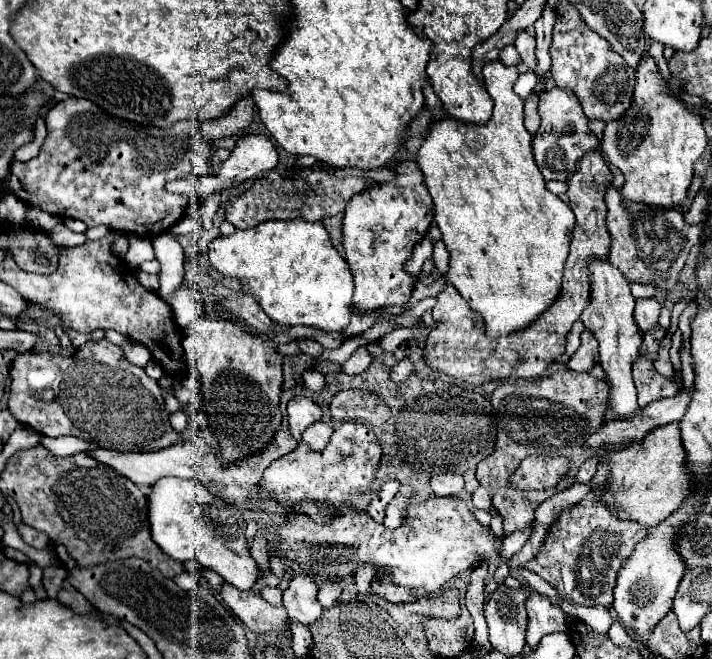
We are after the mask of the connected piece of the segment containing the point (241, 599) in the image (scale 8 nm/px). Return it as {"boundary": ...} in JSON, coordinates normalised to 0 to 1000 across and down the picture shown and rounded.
{"boundary":[[[312,885],[309,903],[329,933],[357,961],[396,961],[407,964],[407,948],[399,921],[382,921],[357,897],[334,897],[320,885]]]}

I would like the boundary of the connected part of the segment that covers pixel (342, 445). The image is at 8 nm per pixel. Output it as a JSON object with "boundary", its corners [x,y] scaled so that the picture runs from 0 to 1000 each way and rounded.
{"boundary":[[[483,642],[466,657],[461,678],[449,687],[438,684],[433,675],[419,675],[416,684],[393,693],[371,715],[371,742],[388,748],[393,757],[404,757],[404,751],[419,751],[427,757],[433,751],[444,751],[444,757],[469,760],[478,766],[480,760],[492,760],[492,754],[506,751],[525,733],[525,721],[534,709],[537,678],[517,645],[506,642]]]}

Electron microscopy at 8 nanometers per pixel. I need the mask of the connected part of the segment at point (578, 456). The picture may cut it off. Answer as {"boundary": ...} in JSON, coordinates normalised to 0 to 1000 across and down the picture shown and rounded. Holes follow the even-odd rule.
{"boundary":[[[801,560],[781,563],[778,569],[761,575],[705,581],[691,596],[691,618],[699,639],[697,681],[688,693],[671,703],[669,727],[677,739],[685,742],[691,766],[708,788],[708,809],[716,812],[750,791],[750,775],[761,760],[801,739],[815,706],[826,693],[848,690],[854,681],[851,675],[837,681],[820,678],[823,663],[846,648],[854,636],[854,581],[829,566],[809,566]],[[742,690],[792,690],[801,697],[801,721],[789,727],[784,739],[770,745],[722,742],[716,739],[713,727]]]}

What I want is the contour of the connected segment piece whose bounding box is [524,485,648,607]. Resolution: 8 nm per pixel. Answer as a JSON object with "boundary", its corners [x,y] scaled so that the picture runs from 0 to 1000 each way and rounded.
{"boundary":[[[848,736],[831,739],[826,751],[806,769],[795,772],[787,788],[772,800],[772,809],[758,833],[758,839],[736,857],[736,863],[758,873],[770,882],[789,909],[815,918],[848,918],[857,921],[862,912],[860,894],[865,885],[865,869],[882,842],[890,836],[893,821],[910,812],[910,803],[890,791],[865,788],[843,760],[840,751]]]}

